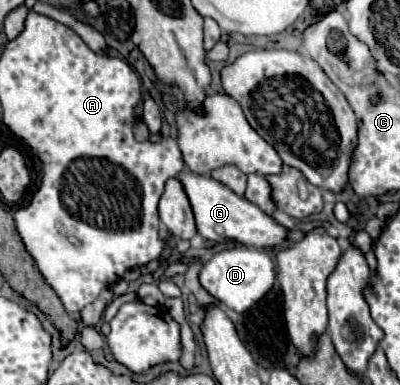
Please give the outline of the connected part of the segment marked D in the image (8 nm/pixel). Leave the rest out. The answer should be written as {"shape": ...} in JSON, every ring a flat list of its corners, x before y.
{"shape":[[239,245,235,249,221,251,213,255,201,269,199,273,201,285,225,307,243,313,249,307,253,307,275,283,275,271,273,271,273,259,261,251,261,249,251,249,245,245]]}

